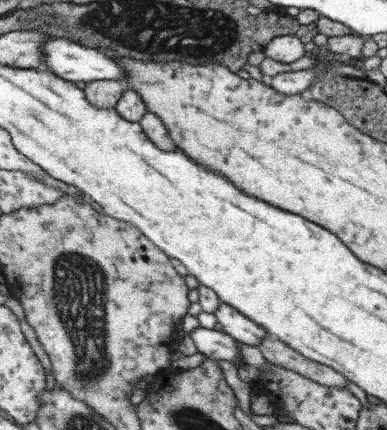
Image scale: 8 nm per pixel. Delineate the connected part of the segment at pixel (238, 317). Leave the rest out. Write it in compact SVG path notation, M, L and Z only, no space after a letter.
M220 303L213 315L225 334L243 344L257 347L261 344L261 340L272 337L262 326L255 324L228 304Z

